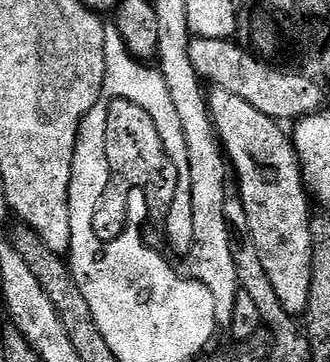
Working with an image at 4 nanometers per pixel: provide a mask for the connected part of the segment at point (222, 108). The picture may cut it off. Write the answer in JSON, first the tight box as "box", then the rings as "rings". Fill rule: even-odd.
{"box":[206,87,312,317],"rings":[[[212,87],[206,98],[208,112],[216,127],[222,151],[230,164],[231,174],[232,171],[236,174],[236,187],[240,190],[237,191],[238,198],[242,201],[242,209],[246,209],[246,222],[250,224],[250,238],[254,240],[254,249],[258,249],[258,261],[262,261],[262,269],[265,270],[278,301],[282,302],[282,307],[293,317],[303,316],[312,279],[312,213],[308,207],[310,197],[304,185],[295,142],[289,134],[286,135],[277,120],[266,117],[266,113],[254,109],[249,101],[242,100],[237,94]]]}

